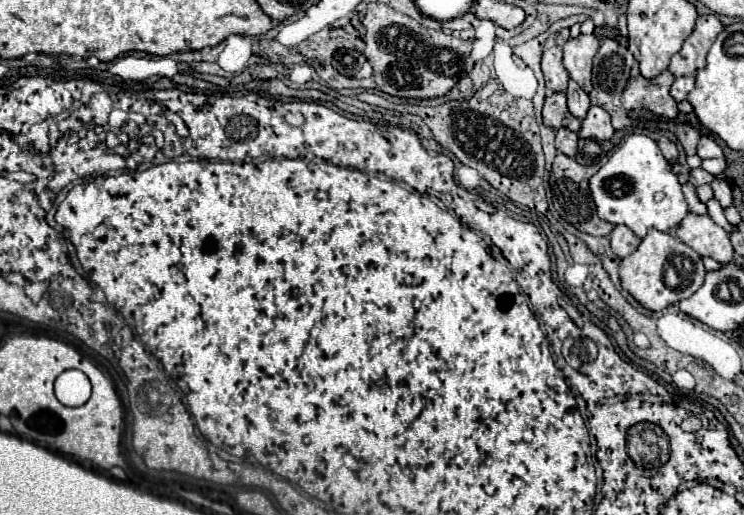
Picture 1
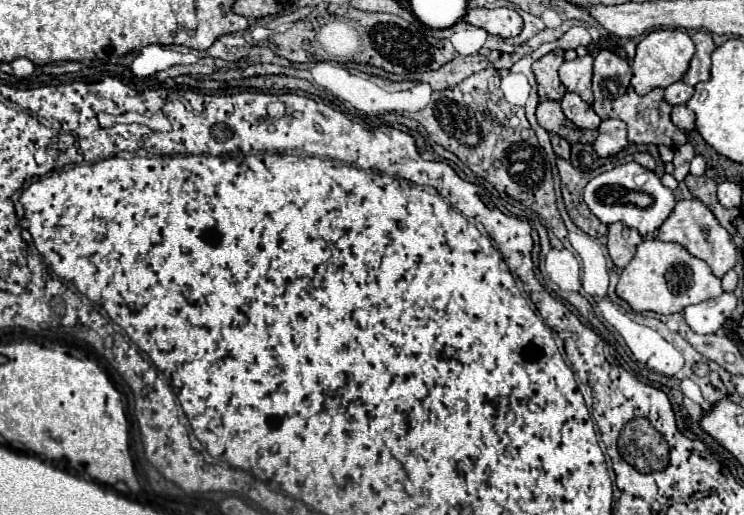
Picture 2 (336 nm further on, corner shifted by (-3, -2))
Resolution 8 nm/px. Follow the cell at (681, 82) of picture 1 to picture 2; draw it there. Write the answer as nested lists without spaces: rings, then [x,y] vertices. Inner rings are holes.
[[[674,82],[672,86],[666,88],[664,100],[666,100],[668,104],[672,104],[672,106],[676,106],[676,104],[686,104],[686,102],[692,98],[692,94],[694,94],[694,88],[692,88],[692,86],[688,86],[688,84],[684,84],[684,82]]]

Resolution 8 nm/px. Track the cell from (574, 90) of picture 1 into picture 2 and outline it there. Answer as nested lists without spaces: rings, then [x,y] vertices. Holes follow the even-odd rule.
[[[566,92],[564,98],[560,100],[562,104],[562,110],[566,114],[568,120],[572,120],[578,128],[590,128],[590,130],[596,130],[600,126],[600,118],[598,114],[592,110],[590,104],[586,104],[578,94],[572,94],[572,92]]]

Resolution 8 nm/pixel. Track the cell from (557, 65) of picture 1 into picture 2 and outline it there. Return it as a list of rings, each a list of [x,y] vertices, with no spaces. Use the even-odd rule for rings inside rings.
[[[554,50],[532,64],[536,82],[538,82],[540,100],[562,100],[562,96],[566,92],[566,88],[562,86],[562,82],[558,78],[558,68],[562,62],[564,62],[564,52]]]

